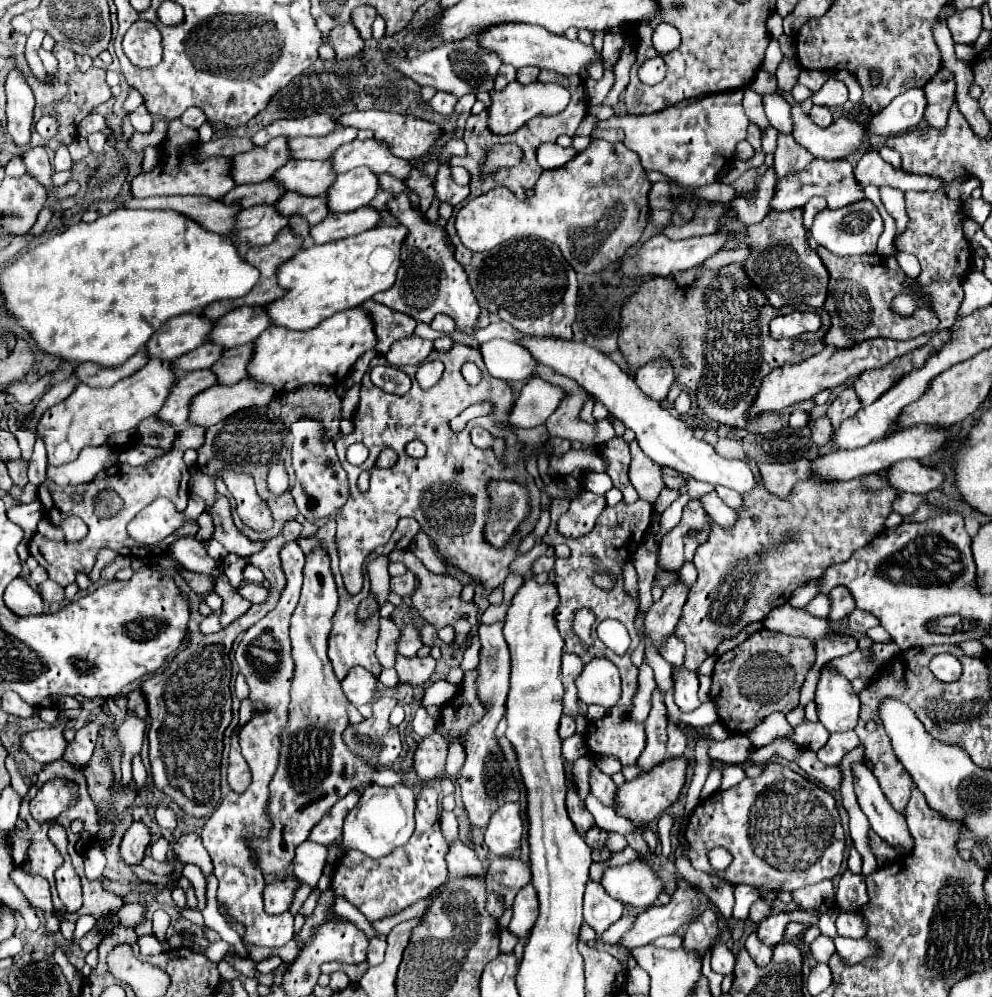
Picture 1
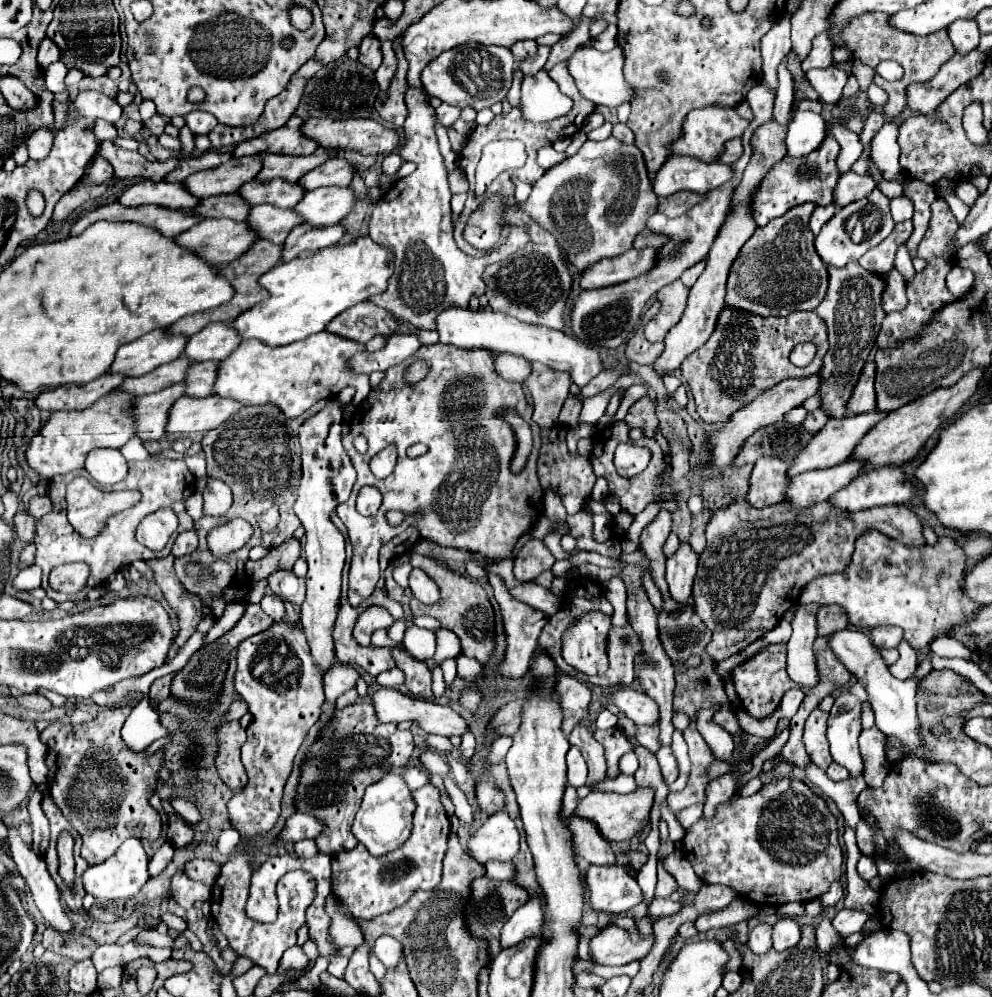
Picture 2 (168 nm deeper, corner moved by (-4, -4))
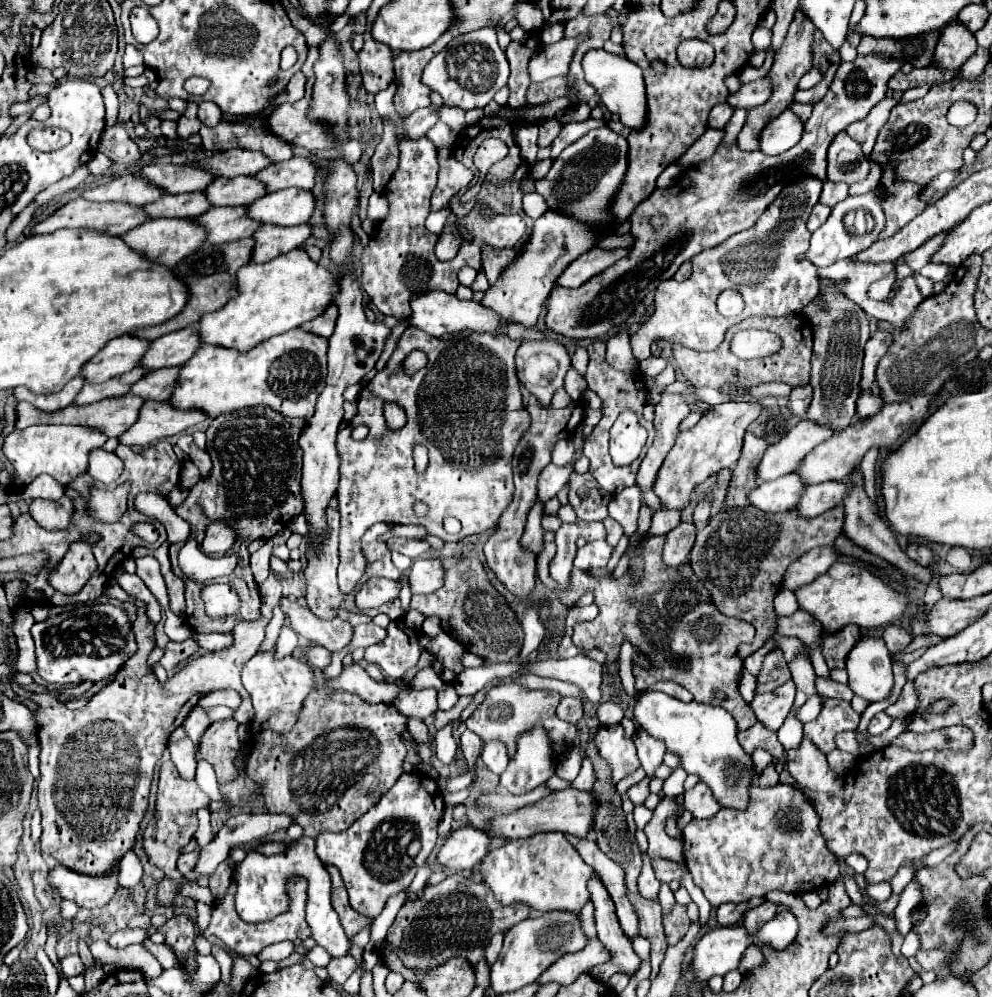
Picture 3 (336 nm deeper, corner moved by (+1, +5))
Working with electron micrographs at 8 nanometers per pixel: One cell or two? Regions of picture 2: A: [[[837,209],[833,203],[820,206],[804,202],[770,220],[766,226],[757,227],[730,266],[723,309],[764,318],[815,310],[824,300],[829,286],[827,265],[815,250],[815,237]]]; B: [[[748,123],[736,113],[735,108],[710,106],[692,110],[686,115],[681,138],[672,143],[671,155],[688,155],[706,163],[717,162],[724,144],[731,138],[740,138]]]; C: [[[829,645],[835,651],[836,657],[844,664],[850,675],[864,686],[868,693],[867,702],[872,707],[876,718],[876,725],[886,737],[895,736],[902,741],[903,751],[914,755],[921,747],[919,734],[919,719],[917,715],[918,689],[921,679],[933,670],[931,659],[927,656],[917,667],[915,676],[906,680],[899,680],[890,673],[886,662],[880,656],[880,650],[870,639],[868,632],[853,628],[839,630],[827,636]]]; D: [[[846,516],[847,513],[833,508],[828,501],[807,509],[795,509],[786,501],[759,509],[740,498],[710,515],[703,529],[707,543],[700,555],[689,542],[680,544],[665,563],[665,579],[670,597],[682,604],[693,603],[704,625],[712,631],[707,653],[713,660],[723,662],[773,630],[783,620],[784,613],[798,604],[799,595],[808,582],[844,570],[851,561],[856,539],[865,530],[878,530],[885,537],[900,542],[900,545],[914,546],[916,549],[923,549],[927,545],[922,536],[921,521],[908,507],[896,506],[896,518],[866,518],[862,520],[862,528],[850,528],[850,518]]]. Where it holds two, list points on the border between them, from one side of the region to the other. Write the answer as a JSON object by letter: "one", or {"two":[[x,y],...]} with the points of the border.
{"A":{"two":[[816,205],[809,217],[809,228],[815,236]]},"B":"one","C":"one","D":{"two":[[699,555],[691,589],[692,601]]}}

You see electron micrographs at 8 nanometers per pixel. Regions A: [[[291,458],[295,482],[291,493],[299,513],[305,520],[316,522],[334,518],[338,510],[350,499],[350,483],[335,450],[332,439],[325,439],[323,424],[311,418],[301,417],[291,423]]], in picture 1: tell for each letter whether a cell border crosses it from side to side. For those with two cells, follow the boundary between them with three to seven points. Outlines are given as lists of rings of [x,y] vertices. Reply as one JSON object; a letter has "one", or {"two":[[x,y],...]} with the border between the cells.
{"A":"one"}

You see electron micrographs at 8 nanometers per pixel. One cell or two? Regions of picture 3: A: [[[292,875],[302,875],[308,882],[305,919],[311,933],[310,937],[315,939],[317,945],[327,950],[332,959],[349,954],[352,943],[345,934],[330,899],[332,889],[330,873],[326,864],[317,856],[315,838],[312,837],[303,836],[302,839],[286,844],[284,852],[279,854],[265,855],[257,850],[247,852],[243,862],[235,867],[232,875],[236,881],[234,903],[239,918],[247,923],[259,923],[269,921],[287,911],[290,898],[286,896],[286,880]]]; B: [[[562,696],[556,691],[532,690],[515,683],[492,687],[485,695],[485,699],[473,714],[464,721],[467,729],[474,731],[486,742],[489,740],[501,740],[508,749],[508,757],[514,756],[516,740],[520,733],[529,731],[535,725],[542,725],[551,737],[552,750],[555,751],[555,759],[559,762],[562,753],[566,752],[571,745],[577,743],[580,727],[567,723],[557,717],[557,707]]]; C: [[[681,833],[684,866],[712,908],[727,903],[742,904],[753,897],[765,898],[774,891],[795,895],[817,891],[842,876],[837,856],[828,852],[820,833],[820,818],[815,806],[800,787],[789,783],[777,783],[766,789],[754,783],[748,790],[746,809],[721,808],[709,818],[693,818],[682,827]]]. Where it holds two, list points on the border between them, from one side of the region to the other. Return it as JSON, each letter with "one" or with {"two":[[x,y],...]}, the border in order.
{"A":"one","B":"one","C":"one"}

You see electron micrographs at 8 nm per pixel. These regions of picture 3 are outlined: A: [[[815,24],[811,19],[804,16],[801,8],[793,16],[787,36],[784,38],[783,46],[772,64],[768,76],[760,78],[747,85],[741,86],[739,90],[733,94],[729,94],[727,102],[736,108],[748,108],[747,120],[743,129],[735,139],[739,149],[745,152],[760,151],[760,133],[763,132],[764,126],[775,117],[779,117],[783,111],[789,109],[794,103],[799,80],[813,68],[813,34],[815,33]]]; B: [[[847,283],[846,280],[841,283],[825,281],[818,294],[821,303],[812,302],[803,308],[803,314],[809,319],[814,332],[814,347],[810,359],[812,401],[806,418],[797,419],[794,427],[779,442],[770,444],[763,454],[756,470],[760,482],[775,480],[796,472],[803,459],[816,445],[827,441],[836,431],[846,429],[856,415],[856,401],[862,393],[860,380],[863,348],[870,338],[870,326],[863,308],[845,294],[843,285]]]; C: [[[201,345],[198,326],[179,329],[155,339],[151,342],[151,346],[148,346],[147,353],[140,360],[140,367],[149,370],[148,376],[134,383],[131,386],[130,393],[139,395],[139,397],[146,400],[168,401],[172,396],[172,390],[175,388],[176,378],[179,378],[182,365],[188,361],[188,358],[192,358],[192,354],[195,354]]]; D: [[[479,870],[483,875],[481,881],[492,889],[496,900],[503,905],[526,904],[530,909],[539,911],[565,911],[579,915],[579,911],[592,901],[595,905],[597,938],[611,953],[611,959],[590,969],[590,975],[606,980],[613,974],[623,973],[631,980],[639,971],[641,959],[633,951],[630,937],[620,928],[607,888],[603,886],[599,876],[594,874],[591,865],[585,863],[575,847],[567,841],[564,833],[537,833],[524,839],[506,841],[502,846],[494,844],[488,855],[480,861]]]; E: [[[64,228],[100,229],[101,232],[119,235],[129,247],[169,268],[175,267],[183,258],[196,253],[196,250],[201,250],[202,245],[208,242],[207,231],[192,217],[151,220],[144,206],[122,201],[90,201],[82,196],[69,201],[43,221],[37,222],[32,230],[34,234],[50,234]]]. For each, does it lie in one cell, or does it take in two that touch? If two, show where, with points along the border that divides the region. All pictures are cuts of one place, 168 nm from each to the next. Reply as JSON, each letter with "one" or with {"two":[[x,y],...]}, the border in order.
{"A":{"two":[[767,77],[772,85],[770,97],[765,102],[749,109]]},"B":{"two":[[805,418],[814,420],[817,423],[827,423],[836,430]]},"C":{"two":[[181,366],[179,364],[164,366],[149,371]]},"D":{"two":[[594,874],[587,884],[587,890],[592,900]]},"E":{"two":[[150,220],[131,228],[120,236]]}}

